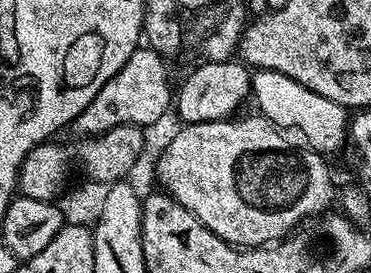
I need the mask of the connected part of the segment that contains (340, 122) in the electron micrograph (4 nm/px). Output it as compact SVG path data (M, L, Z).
M256 69L250 77L250 91L257 102L260 115L279 130L297 128L307 140L312 151L329 156L348 139L348 109L305 88L291 78L269 69Z

